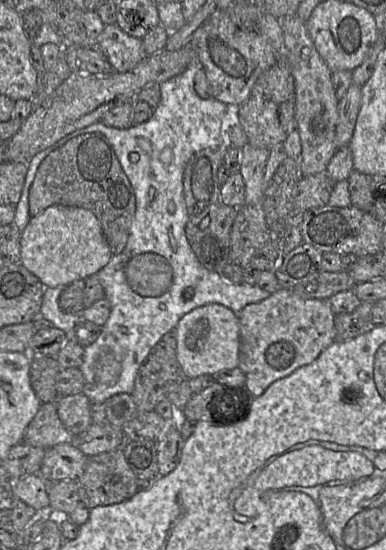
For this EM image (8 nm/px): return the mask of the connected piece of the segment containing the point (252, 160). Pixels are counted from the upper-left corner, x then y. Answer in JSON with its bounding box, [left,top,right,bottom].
[240,142,269,204]

